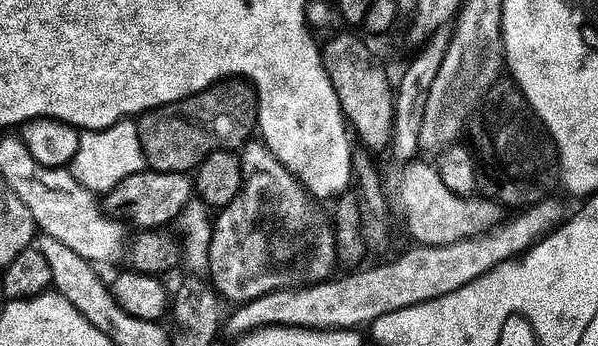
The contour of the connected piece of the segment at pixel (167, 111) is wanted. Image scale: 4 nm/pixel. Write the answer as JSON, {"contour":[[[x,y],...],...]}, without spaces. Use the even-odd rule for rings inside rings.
{"contour":[[[245,88],[211,92],[147,110],[137,119],[146,165],[156,173],[189,175],[221,150],[241,151],[258,130],[258,98]]]}

